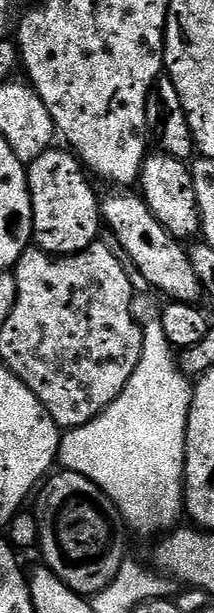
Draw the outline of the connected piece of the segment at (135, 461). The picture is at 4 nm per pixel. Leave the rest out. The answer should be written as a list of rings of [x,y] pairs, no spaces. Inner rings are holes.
[[[155,321],[155,323],[146,324],[146,326],[143,327],[143,352],[137,361],[137,365],[133,369],[133,373],[126,381],[127,384],[122,393],[117,396],[96,419],[80,427],[73,427],[62,432],[59,441],[59,458],[57,463],[62,470],[76,471],[85,477],[89,477],[89,481],[96,483],[96,485],[115,502],[116,512],[122,516],[126,526],[130,528],[132,532],[134,532],[133,530],[140,531],[143,535],[151,535],[154,531],[167,533],[180,522],[180,520],[178,521],[179,514],[182,516],[185,511],[185,476],[183,470],[187,464],[187,409],[191,406],[193,383],[188,376],[183,374],[180,364],[177,362],[176,352],[165,337],[165,329],[163,328],[162,322]]]

